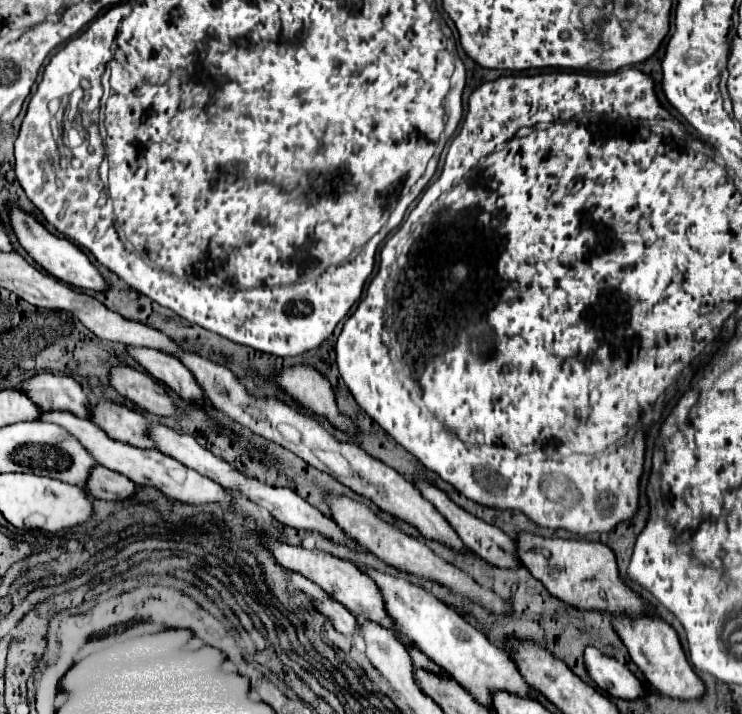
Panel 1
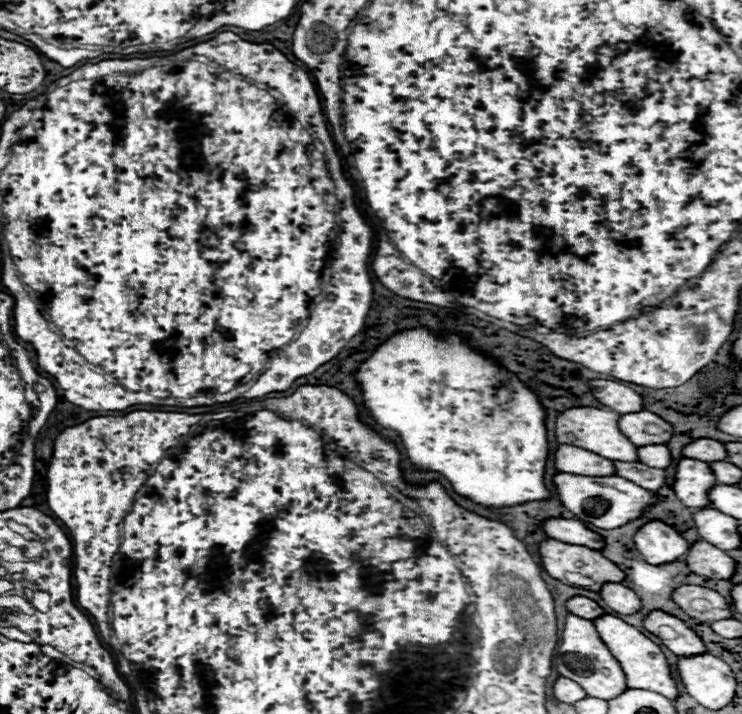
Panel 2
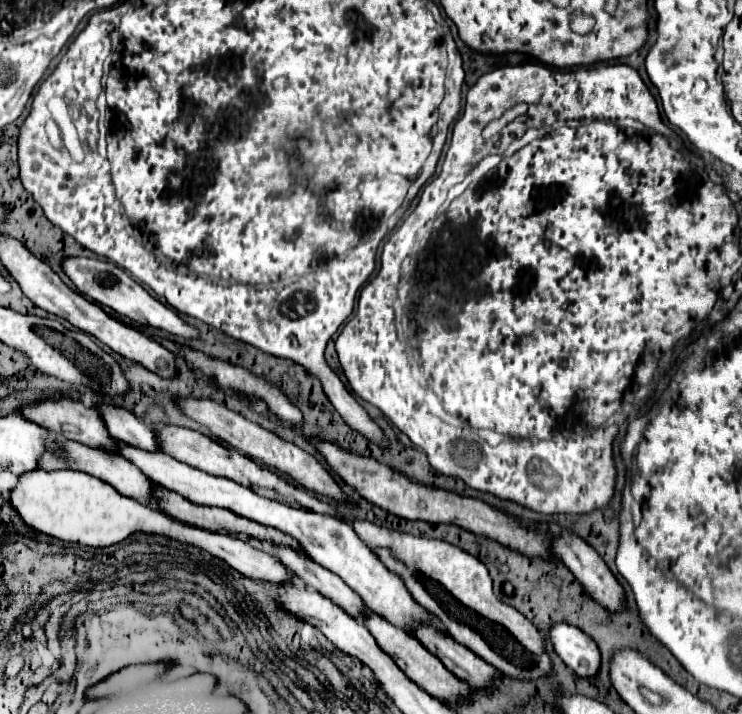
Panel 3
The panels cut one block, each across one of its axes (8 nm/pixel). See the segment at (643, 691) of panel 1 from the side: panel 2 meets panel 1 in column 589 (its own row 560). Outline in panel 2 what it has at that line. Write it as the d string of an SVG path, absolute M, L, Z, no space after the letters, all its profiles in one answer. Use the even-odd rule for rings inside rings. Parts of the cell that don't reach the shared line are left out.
M660 520L646 522L636 534L634 534L636 548L642 552L646 562L650 564L664 564L678 560L686 550L688 542L668 524Z

